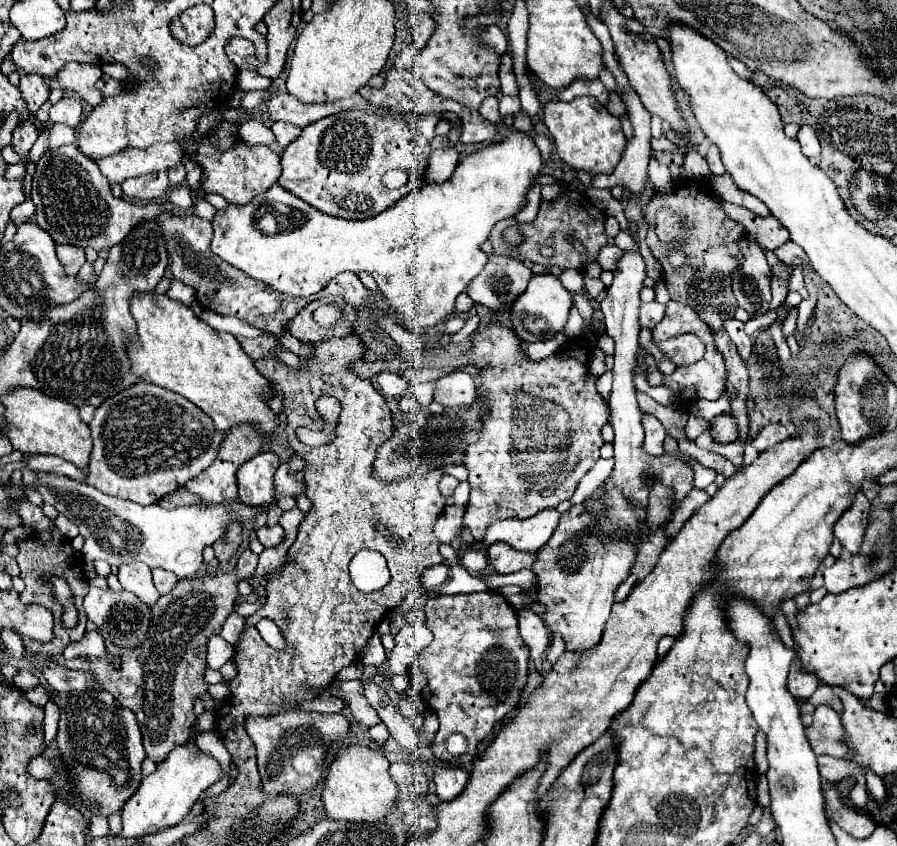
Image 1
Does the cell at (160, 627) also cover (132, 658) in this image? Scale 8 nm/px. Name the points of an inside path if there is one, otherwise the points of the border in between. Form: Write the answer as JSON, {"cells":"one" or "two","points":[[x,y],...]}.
{"cells":"one","points":[[140,652]]}

